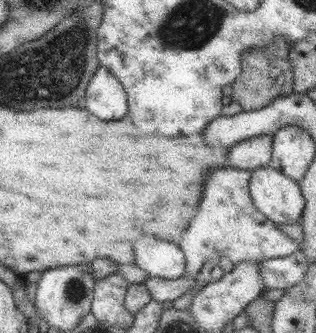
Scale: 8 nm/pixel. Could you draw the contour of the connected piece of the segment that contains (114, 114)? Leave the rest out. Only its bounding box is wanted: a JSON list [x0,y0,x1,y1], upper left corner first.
[83,66,128,121]

